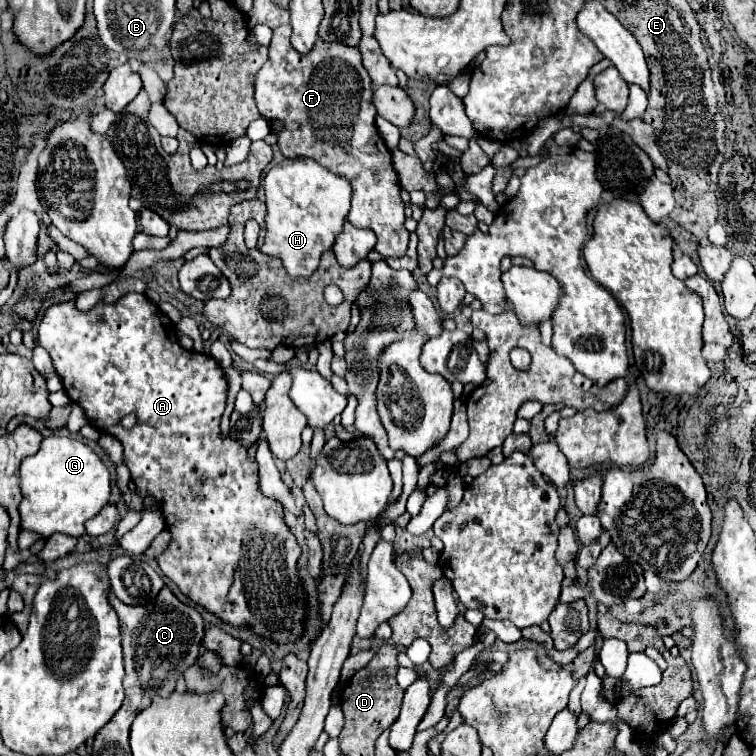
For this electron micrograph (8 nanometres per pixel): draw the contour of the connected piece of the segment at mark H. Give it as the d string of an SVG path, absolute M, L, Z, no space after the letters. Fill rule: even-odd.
M286 158L282 160L282 170L270 170L264 178L266 188L266 238L262 244L262 252L270 256L278 256L292 276L308 276L316 270L322 252L330 250L334 238L340 234L342 224L348 214L350 198L352 198L352 184L348 178L340 174L332 174L328 168L320 166L312 158Z

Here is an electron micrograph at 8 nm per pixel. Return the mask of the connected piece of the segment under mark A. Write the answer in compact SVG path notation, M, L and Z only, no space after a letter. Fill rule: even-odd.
M130 292L130 294L124 294L124 298L120 298L114 304L98 302L96 306L92 306L86 312L78 310L74 304L76 304L76 300L72 298L68 302L54 304L54 306L50 306L46 310L46 314L44 314L44 318L42 318L40 326L38 326L36 344L48 350L48 354L52 358L52 364L54 364L54 370L60 376L60 380L64 384L64 390L68 392L70 400L84 408L86 418L100 432L112 434L122 442L122 446L124 446L124 464L128 466L140 496L144 498L146 494L152 494L156 500L160 500L162 514L164 514L166 524L168 524L166 528L172 532L172 542L170 542L168 550L162 556L158 556L160 570L180 588L180 592L184 596L188 596L196 604L204 606L208 612L216 614L224 622L230 622L234 626L248 626L256 634L270 636L270 638L274 638L278 642L290 642L290 640L298 638L302 634L302 618L304 618L302 590L298 588L298 578L296 578L296 560L300 556L300 548L298 548L294 536L290 534L290 530L288 530L286 522L284 522L282 506L276 500L264 498L258 492L258 464L256 464L256 460L248 458L246 448L240 446L240 442L232 442L232 438L220 438L220 416L222 416L224 406L226 406L226 388L228 388L228 384L224 380L224 372L218 366L218 362L212 356L190 352L190 350L182 348L178 344L174 324L146 294ZM130 412L134 412L138 416L138 424L132 430L126 430L126 428L120 426L120 418L130 414Z

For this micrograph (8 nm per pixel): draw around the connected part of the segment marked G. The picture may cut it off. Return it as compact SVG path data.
M68 436L44 438L40 450L20 466L20 526L38 532L42 538L50 538L54 532L80 538L84 522L98 516L108 504L110 484L112 476L106 464L88 444Z

